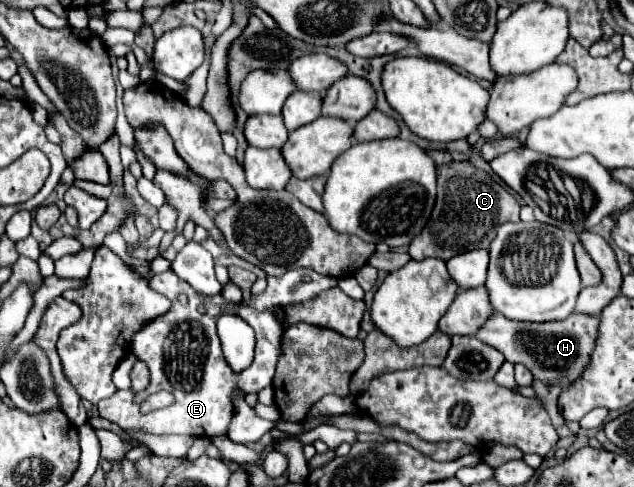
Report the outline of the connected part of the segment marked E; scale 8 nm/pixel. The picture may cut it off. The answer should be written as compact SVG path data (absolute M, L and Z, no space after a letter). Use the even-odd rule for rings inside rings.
M290 269L288 273L280 277L268 277L268 287L262 295L252 297L252 301L244 303L226 303L222 295L218 297L202 297L200 293L194 293L186 281L174 277L174 273L166 271L160 275L154 275L150 279L150 289L166 295L172 301L172 309L166 313L150 319L144 323L138 333L134 333L132 339L132 353L146 361L150 369L150 387L142 393L134 395L130 391L116 391L112 397L102 399L98 403L100 417L120 425L124 431L144 431L152 435L192 435L192 437L218 437L228 433L228 425L234 417L234 393L238 389L248 393L260 393L262 389L272 385L276 361L280 355L280 341L282 341L282 325L276 321L274 307L284 307L288 303L302 303L320 291L326 291L330 287L336 287L334 277L324 277L318 273L312 273L310 269ZM304 277L310 277L310 283L304 281ZM178 293L188 295L188 305L182 307L176 301ZM226 311L240 315L254 331L256 331L256 351L254 361L244 371L232 371L226 363L220 339L216 335L216 319ZM168 391L174 395L174 405L166 409L158 409L152 413L142 415L140 405L144 399L148 399L152 393Z

